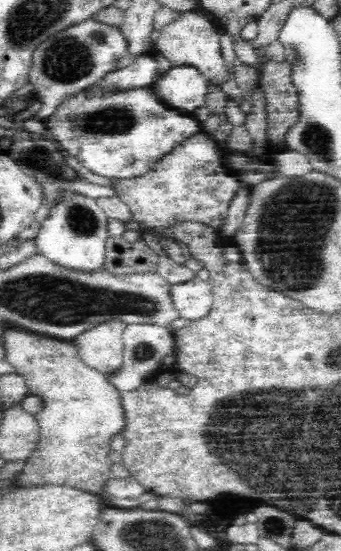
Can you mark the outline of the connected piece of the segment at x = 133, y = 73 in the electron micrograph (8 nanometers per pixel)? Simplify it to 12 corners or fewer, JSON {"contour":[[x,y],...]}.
{"contour":[[155,54],[99,82],[108,89],[149,88],[157,82]]}

